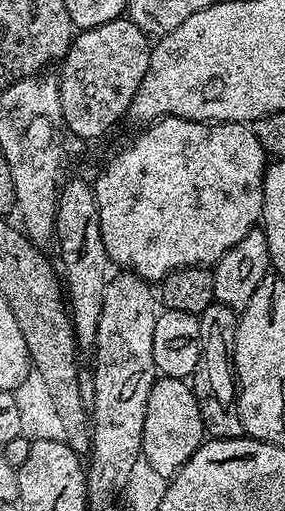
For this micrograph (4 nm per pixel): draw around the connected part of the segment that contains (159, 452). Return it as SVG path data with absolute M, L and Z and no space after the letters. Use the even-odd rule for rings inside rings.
M166 377L156 378L145 409L141 459L149 463L154 473L160 474L167 481L182 469L185 461L193 457L193 453L197 453L204 441L205 428L201 409L197 405L197 397L191 390L190 382Z

